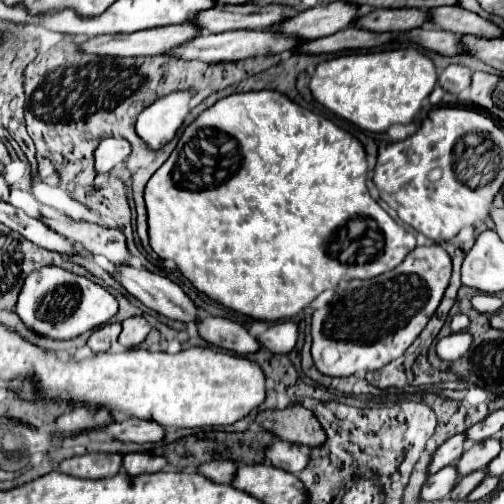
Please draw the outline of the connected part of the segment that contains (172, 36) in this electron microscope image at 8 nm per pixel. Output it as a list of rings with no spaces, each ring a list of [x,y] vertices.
[[[178,24],[166,28],[152,28],[132,34],[114,34],[114,36],[96,36],[82,44],[82,50],[88,54],[100,56],[150,56],[166,54],[172,48],[190,42],[200,34],[196,24]]]

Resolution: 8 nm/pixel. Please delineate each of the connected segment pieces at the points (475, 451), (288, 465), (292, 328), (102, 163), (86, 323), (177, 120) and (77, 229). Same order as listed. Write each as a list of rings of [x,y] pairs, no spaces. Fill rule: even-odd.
[[[490,438],[486,442],[474,442],[474,446],[466,448],[466,452],[460,456],[458,460],[458,474],[460,476],[466,476],[474,470],[482,470],[486,468],[492,458],[496,458],[500,452],[500,440],[496,438]]]
[[[272,440],[270,448],[264,452],[266,460],[276,466],[276,468],[284,468],[290,474],[300,474],[306,464],[308,464],[308,454],[302,452],[296,444],[284,442],[284,440]]]
[[[290,320],[274,324],[264,334],[258,336],[258,342],[262,344],[262,348],[274,354],[288,354],[298,342],[298,324]]]
[[[106,138],[96,148],[96,170],[98,172],[110,172],[116,164],[124,162],[130,154],[132,146],[124,138]]]
[[[42,266],[30,272],[16,304],[16,314],[28,328],[54,340],[76,338],[88,330],[100,328],[110,322],[116,310],[118,300],[106,288],[60,266]]]
[[[178,90],[158,98],[138,116],[136,134],[150,148],[162,148],[168,144],[184,124],[184,118],[190,112],[192,96],[192,90]]]
[[[40,216],[42,222],[46,222],[52,230],[62,234],[64,238],[72,240],[80,248],[84,248],[90,254],[102,254],[112,264],[128,264],[130,250],[126,246],[126,236],[120,230],[104,230],[92,222],[84,220],[52,220]]]

